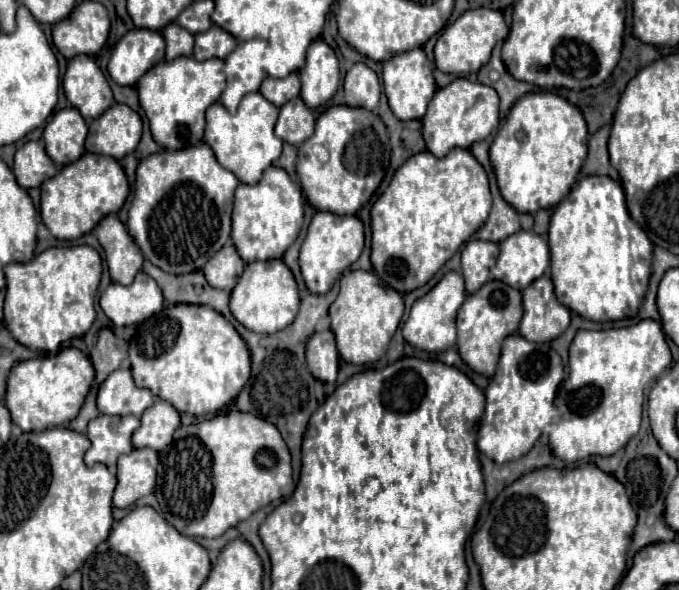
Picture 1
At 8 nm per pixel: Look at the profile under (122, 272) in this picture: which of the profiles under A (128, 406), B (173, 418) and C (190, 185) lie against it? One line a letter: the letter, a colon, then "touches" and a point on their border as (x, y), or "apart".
A: apart
B: apart
C: touches (135, 241)

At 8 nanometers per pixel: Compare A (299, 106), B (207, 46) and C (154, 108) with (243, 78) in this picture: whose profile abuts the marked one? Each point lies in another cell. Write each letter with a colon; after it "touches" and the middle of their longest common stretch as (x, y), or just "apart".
A: apart
B: touches (230, 51)
C: touches (225, 80)

